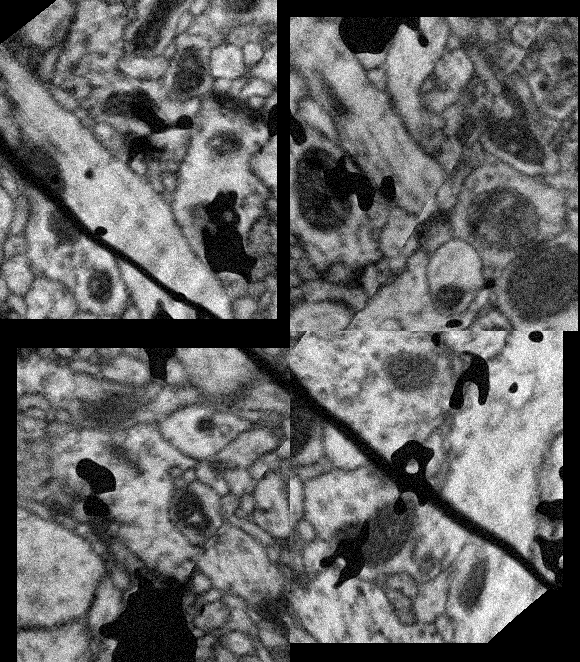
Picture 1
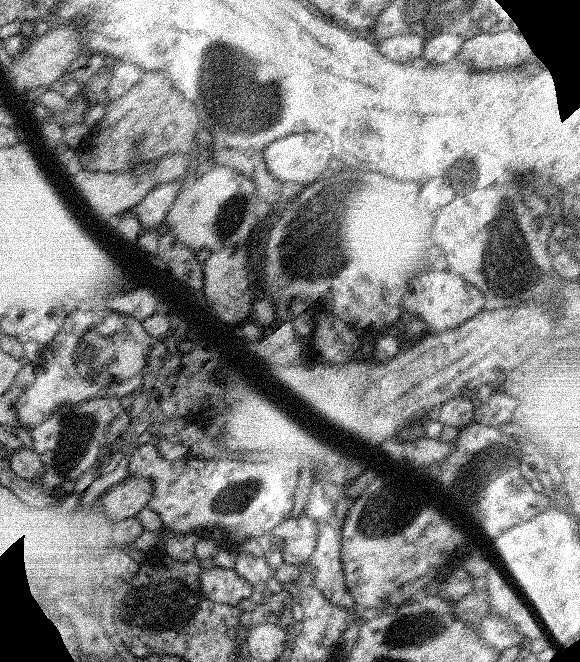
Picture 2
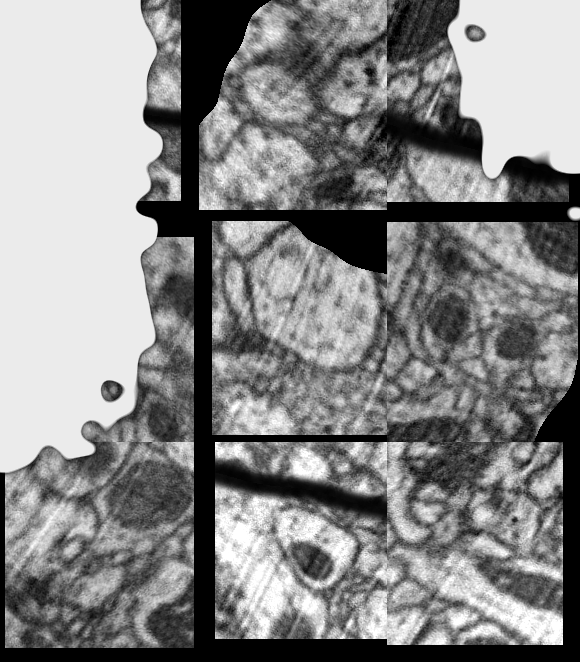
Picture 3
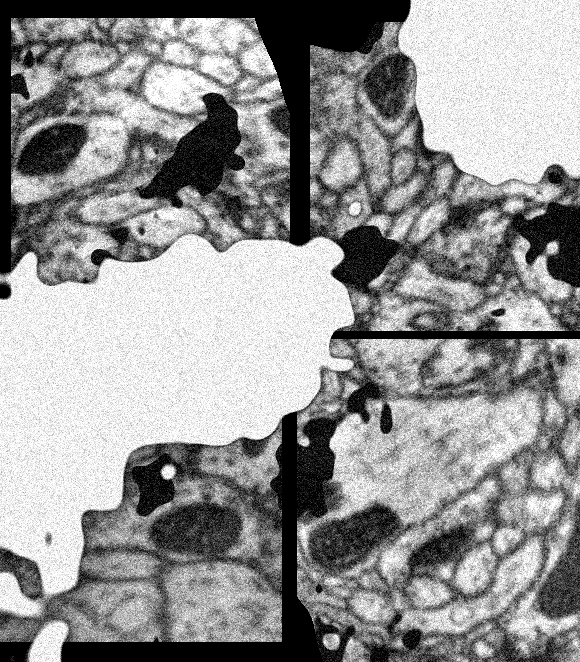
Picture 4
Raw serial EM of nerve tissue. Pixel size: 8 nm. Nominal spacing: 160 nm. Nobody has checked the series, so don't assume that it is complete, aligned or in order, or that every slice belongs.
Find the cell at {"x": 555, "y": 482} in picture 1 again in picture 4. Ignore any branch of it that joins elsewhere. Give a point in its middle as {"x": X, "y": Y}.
{"x": 183, "y": 92}

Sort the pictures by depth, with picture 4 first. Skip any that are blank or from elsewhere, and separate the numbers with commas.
4, 3, 1, 2

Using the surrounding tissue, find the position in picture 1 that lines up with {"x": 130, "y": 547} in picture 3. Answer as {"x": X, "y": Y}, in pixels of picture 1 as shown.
{"x": 532, "y": 178}

